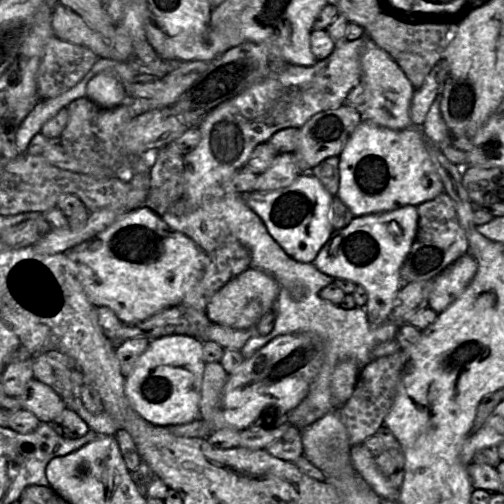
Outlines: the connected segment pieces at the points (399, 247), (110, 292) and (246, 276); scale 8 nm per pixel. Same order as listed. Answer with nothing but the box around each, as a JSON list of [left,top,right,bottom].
[[312,205,418,327],[64,206,206,324],[205,267,280,330]]

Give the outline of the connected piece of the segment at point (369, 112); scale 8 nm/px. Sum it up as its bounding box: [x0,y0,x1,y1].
[360,41,415,130]

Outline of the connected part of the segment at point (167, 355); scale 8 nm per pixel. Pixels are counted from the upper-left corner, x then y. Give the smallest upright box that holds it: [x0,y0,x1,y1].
[126,335,205,424]

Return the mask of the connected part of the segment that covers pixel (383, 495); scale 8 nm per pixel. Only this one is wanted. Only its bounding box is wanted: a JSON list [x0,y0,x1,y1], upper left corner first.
[350,443,399,500]

